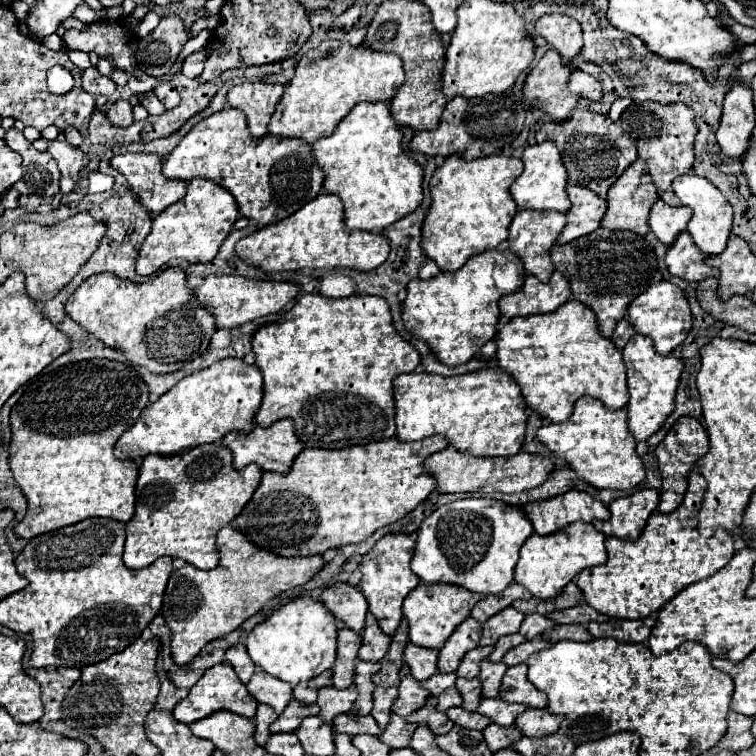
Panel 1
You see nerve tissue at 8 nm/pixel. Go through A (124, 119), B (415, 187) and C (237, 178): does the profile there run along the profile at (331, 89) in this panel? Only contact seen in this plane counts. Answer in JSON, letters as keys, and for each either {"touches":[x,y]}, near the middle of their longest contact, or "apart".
{"A":"apart","B":{"touches":[348,113]},"C":{"touches":[290,137]}}

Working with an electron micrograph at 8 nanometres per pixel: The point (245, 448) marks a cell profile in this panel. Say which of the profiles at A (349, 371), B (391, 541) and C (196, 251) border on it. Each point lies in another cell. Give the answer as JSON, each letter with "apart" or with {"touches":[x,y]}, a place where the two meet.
{"A":{"touches":[293,425]},"B":"apart","C":"apart"}

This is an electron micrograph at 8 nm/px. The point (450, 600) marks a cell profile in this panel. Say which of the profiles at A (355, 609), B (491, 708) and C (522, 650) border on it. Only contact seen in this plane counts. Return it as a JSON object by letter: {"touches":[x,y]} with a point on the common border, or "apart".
{"A":"apart","B":"apart","C":"apart"}

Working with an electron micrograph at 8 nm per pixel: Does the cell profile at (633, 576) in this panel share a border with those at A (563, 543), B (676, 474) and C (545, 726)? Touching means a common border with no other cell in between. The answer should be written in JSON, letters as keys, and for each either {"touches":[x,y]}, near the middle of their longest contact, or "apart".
{"A":{"touches":[597,564]},"B":{"touches":[682,499]},"C":"apart"}

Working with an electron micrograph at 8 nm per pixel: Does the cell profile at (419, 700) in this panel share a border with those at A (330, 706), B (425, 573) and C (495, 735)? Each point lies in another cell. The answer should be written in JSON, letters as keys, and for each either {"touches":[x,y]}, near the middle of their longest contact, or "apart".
{"A":"apart","B":"apart","C":"apart"}

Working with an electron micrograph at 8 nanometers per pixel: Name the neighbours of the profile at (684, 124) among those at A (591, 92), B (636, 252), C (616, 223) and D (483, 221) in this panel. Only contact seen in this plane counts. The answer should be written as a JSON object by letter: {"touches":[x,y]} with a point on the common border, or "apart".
{"A":"apart","B":"apart","C":{"touches":[650,176]},"D":"apart"}

